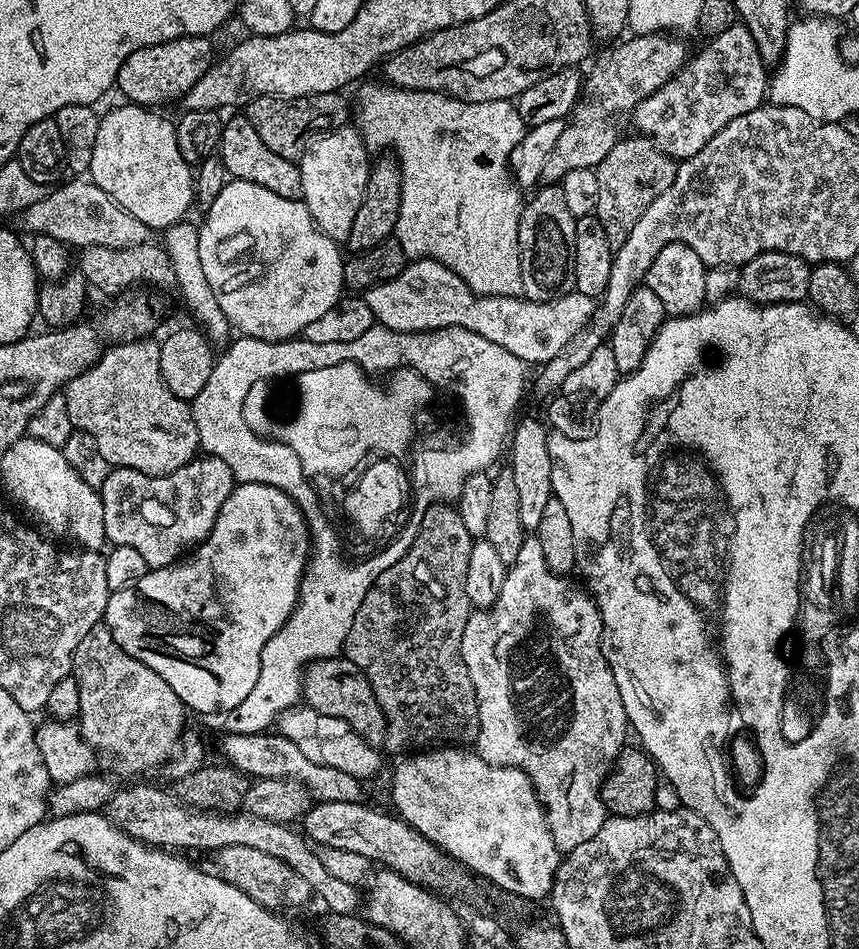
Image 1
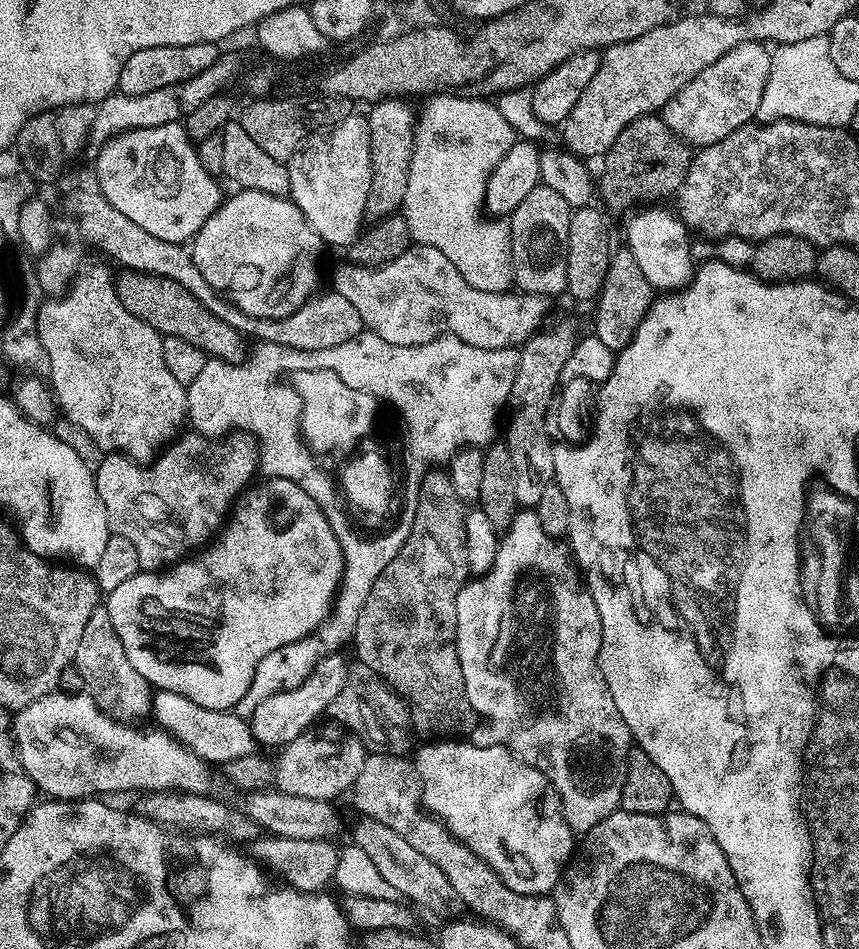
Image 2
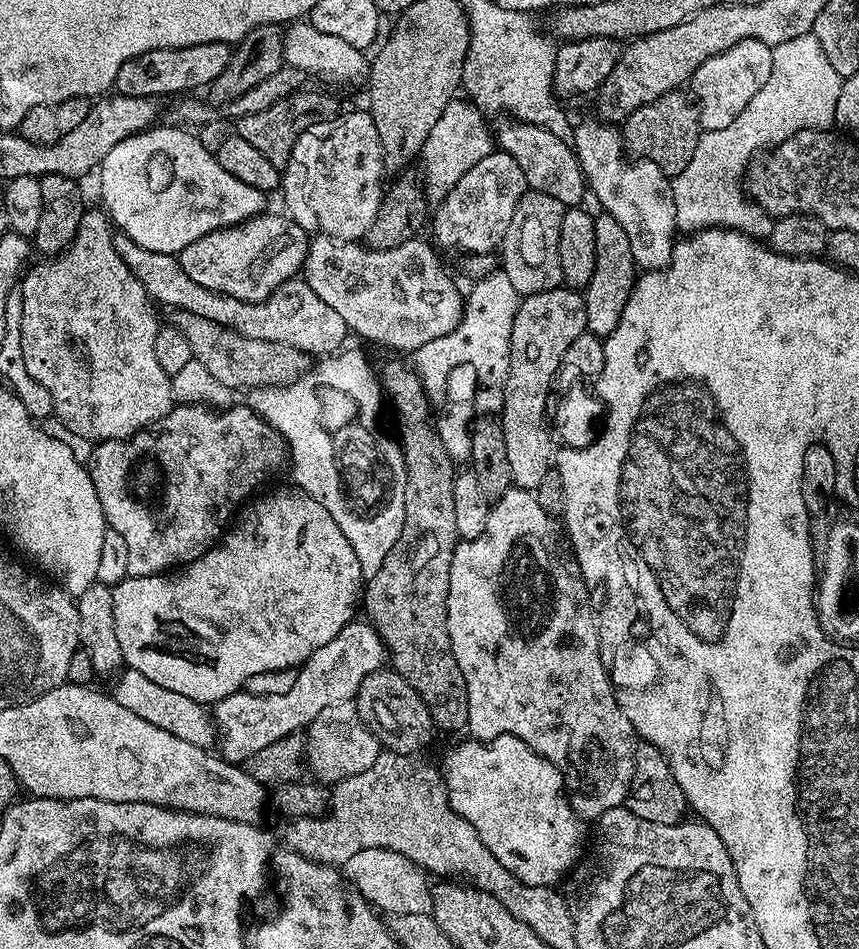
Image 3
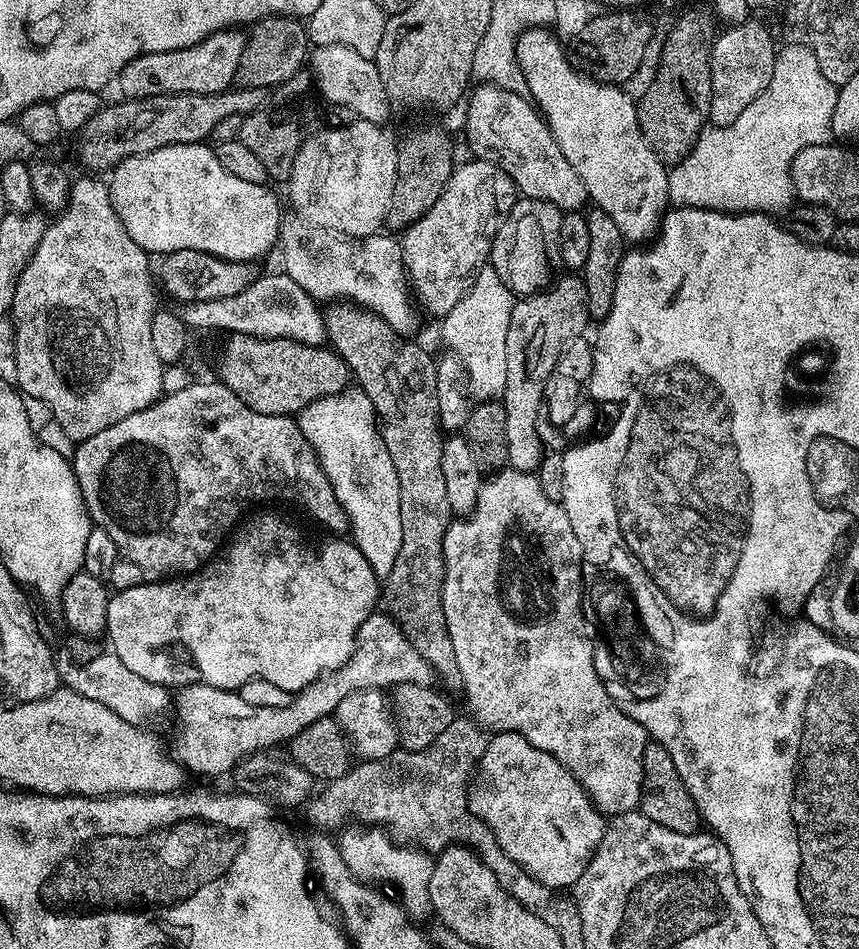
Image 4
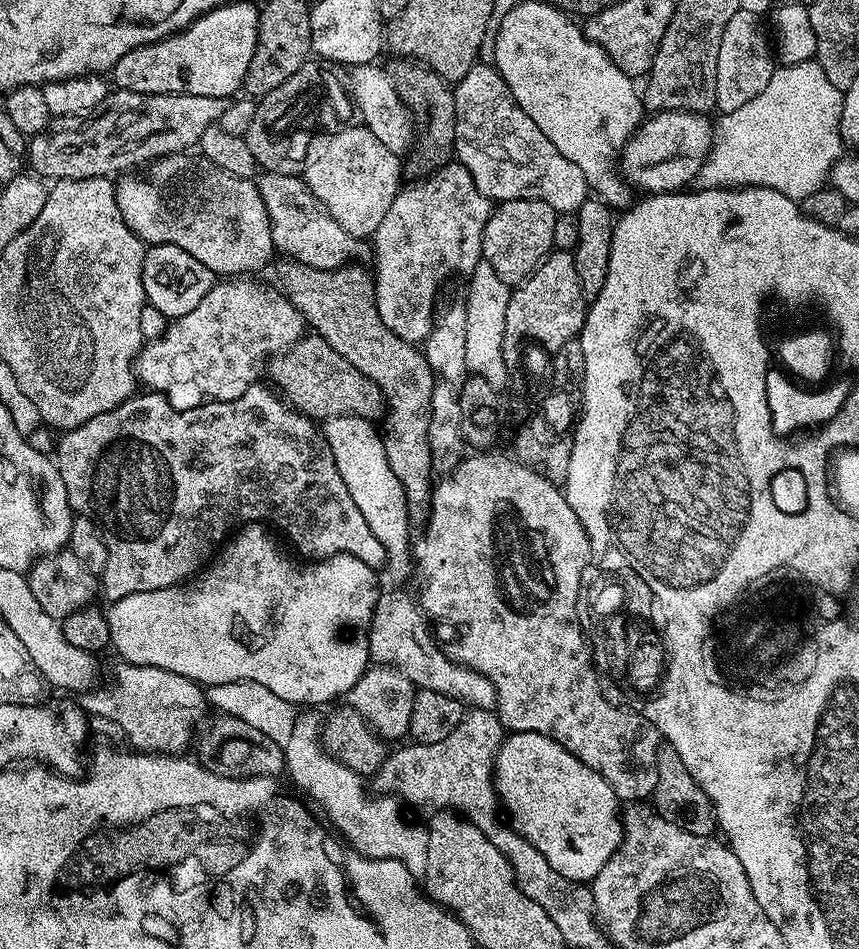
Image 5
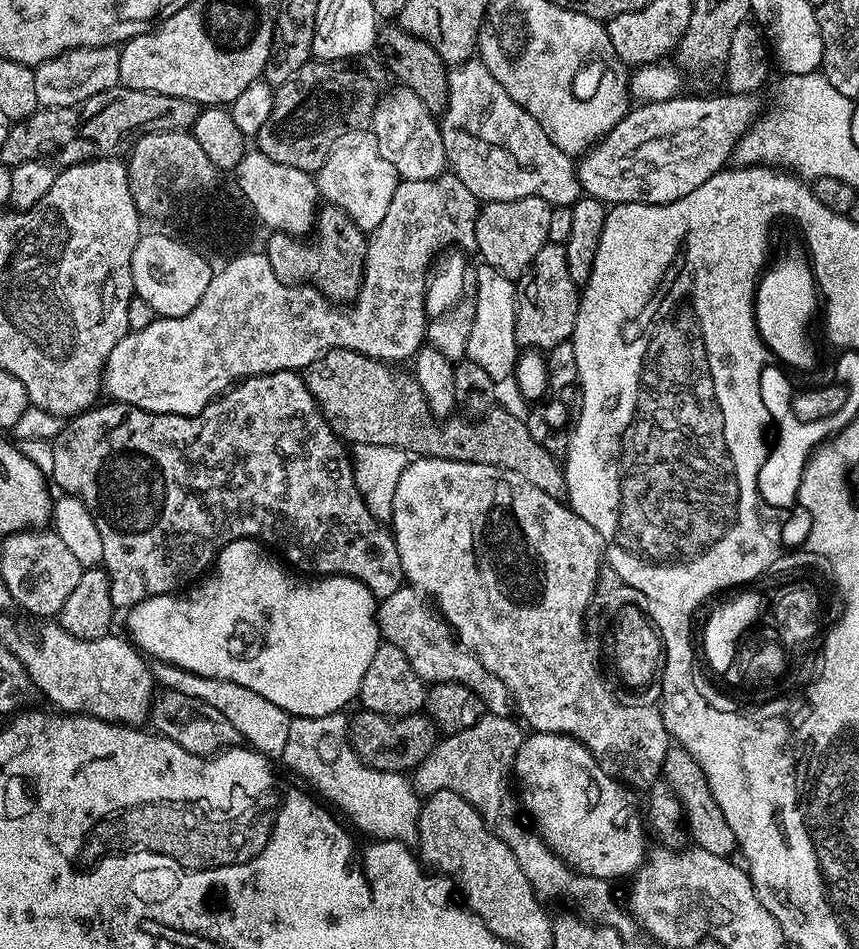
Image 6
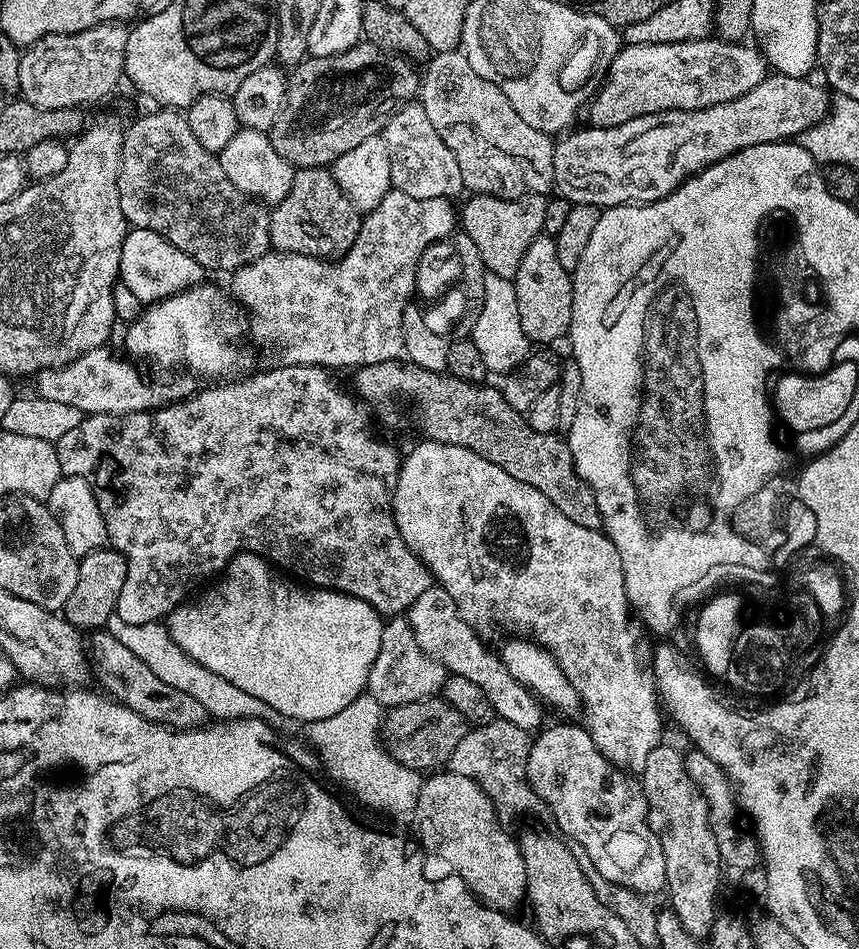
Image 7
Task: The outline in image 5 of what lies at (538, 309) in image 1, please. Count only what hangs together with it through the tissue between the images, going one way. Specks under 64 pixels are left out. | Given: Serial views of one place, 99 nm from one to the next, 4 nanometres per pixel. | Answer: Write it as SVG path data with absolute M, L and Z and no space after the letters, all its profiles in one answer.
M264 172L258 183L262 200L266 202L266 214L270 218L272 247L281 257L297 260L311 268L341 268L344 264L363 261L367 252L369 255L369 241L342 230L342 226L330 218L328 211L318 203L299 175Z

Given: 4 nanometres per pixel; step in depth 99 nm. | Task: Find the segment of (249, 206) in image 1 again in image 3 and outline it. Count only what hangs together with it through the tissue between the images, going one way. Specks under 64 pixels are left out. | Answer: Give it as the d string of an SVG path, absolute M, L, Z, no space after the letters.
M268 215L251 216L243 224L216 230L198 238L198 242L190 242L190 246L178 254L182 270L186 270L198 286L206 286L206 290L221 292L230 298L258 302L274 294L278 286L303 269L310 236L287 215Z

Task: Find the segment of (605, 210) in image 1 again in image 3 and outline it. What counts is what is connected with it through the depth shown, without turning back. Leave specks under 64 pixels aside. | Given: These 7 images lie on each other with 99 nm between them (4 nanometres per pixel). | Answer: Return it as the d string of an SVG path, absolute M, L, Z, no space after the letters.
M677 90L662 94L662 98L654 98L654 102L646 102L634 110L622 124L622 139L627 155L632 158L649 160L663 167L664 173L669 178L675 178L682 170L686 170L690 157L694 155L694 146L698 146L701 134L700 109L696 107L693 97Z

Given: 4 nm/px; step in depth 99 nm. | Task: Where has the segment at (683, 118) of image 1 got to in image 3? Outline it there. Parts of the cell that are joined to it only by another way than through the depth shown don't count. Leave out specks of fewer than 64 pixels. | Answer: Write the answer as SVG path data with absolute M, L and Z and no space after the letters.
M743 40L722 54L714 54L692 75L690 92L694 103L700 109L700 126L703 131L723 130L730 126L746 106L750 106L750 98L766 86L766 78L770 78L770 63L756 64L758 45L754 40Z

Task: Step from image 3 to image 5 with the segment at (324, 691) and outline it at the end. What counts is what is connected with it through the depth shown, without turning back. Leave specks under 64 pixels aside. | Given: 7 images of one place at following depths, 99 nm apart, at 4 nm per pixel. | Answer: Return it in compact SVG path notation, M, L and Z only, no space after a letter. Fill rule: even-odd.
M404 590L388 591L392 592L381 591L380 597L377 598L372 625L368 627L368 654L371 663L405 672L417 689L425 688L438 694L446 694L446 698L454 698L469 709L493 711L496 706L494 684L474 669L453 660L445 649L443 652L436 645L436 640L430 633L420 633L426 616L413 597L411 600L406 593L400 592ZM117 663L116 688L97 687L79 697L79 707L89 717L101 716L128 735L133 749L153 754L180 754L193 743L198 725L205 719L206 692L182 674L154 666Z

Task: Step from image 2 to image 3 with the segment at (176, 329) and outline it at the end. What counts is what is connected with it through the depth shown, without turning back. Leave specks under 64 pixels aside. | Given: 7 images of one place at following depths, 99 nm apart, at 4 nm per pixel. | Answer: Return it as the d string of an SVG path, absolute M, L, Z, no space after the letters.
M173 311L171 327L180 331L190 342L193 360L202 362L222 386L233 390L253 390L266 387L281 387L293 384L307 376L313 367L313 357L302 350L294 350L294 346L282 346L282 342L262 342L262 338L246 338L246 334L238 334L232 328L218 326L218 322L210 322L210 318L202 318L198 314Z

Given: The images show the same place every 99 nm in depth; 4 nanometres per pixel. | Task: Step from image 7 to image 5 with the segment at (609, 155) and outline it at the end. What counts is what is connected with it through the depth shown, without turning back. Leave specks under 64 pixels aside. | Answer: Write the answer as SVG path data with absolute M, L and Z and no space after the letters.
M661 110L649 115L629 138L618 157L618 171L633 189L641 188L644 194L659 194L662 192L678 192L687 189L695 181L704 159L712 149L714 135L713 121L708 121L707 115L695 110Z

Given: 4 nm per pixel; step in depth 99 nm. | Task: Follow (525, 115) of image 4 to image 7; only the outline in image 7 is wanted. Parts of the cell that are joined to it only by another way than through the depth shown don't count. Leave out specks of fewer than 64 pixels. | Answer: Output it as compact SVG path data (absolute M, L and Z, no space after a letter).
M460 50L435 53L426 67L428 69L422 72L418 102L426 110L426 118L430 118L442 142L446 142L454 158L458 158L458 170L462 170L462 182L469 193L519 198L525 194L548 194L553 191L556 182L553 137L528 125L516 113L514 106L510 106L510 98L502 94L499 84L486 82L486 78L470 66Z

